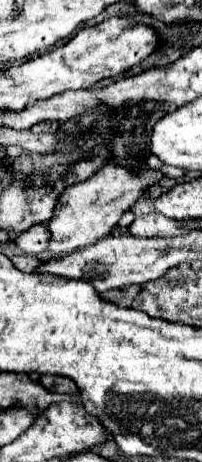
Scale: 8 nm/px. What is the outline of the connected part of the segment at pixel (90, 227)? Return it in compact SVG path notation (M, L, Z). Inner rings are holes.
M110 163L102 167L102 171L96 171L90 179L68 187L62 193L62 199L54 209L54 215L46 223L50 231L48 251L54 257L62 257L62 255L68 255L70 251L78 251L106 237L116 227L122 213L128 211L128 207L144 193L144 189L160 179L162 175L152 169L146 169L142 175L138 175Z

